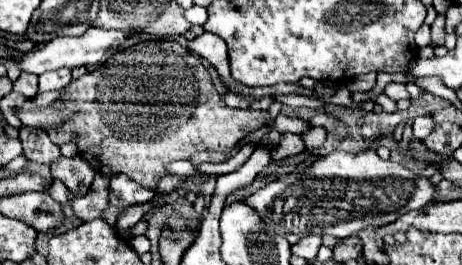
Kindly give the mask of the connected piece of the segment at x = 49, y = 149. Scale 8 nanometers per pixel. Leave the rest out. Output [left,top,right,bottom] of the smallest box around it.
[20,126,62,164]

